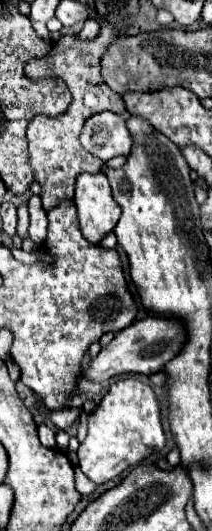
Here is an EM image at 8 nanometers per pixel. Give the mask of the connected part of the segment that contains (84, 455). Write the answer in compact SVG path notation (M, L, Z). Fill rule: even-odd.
M119 378L111 382L109 392L89 414L89 432L85 442L79 446L77 456L83 474L95 484L105 484L117 478L123 470L159 454L163 448L165 434L161 426L161 406L153 388L135 378Z

